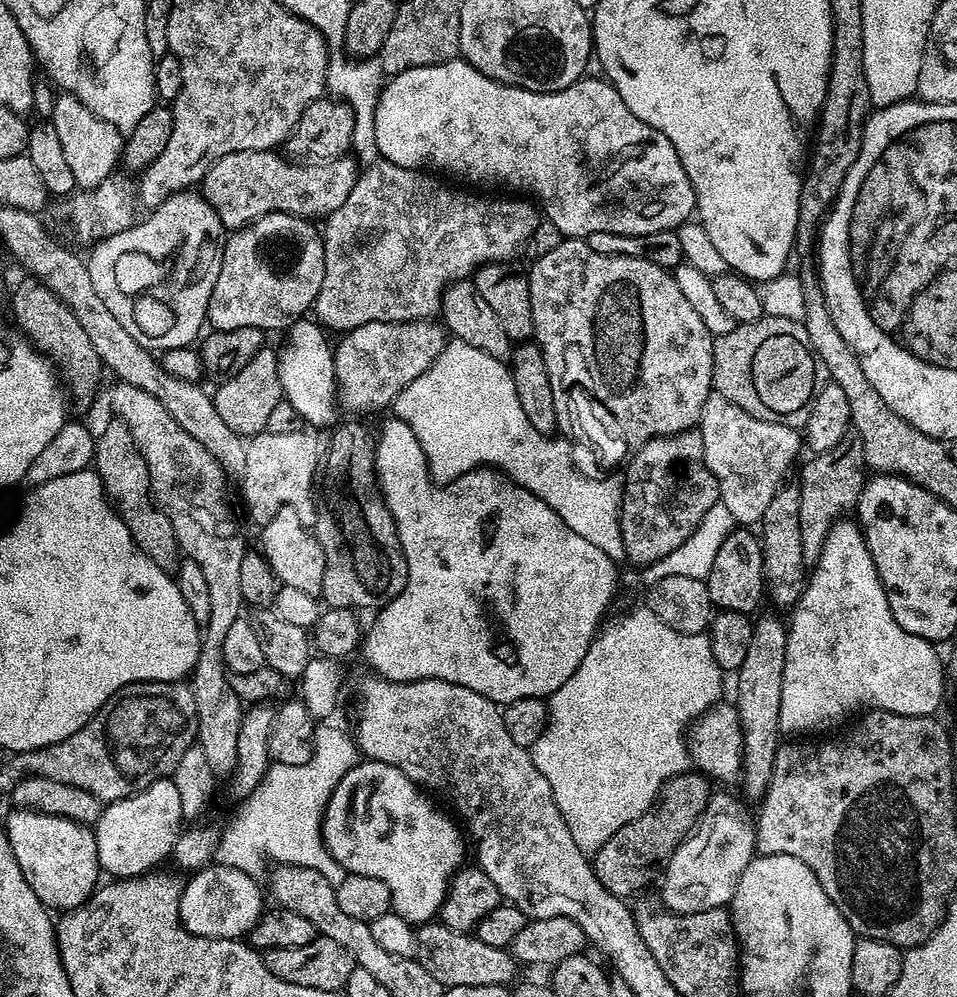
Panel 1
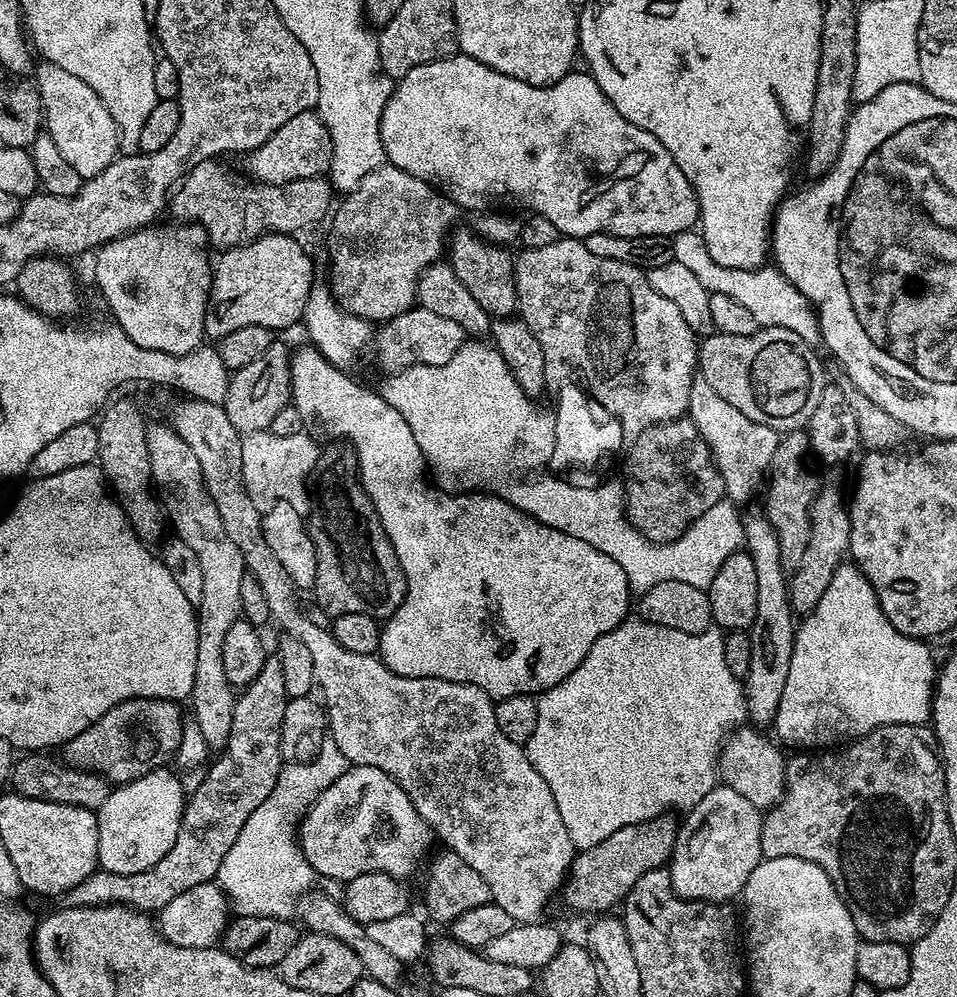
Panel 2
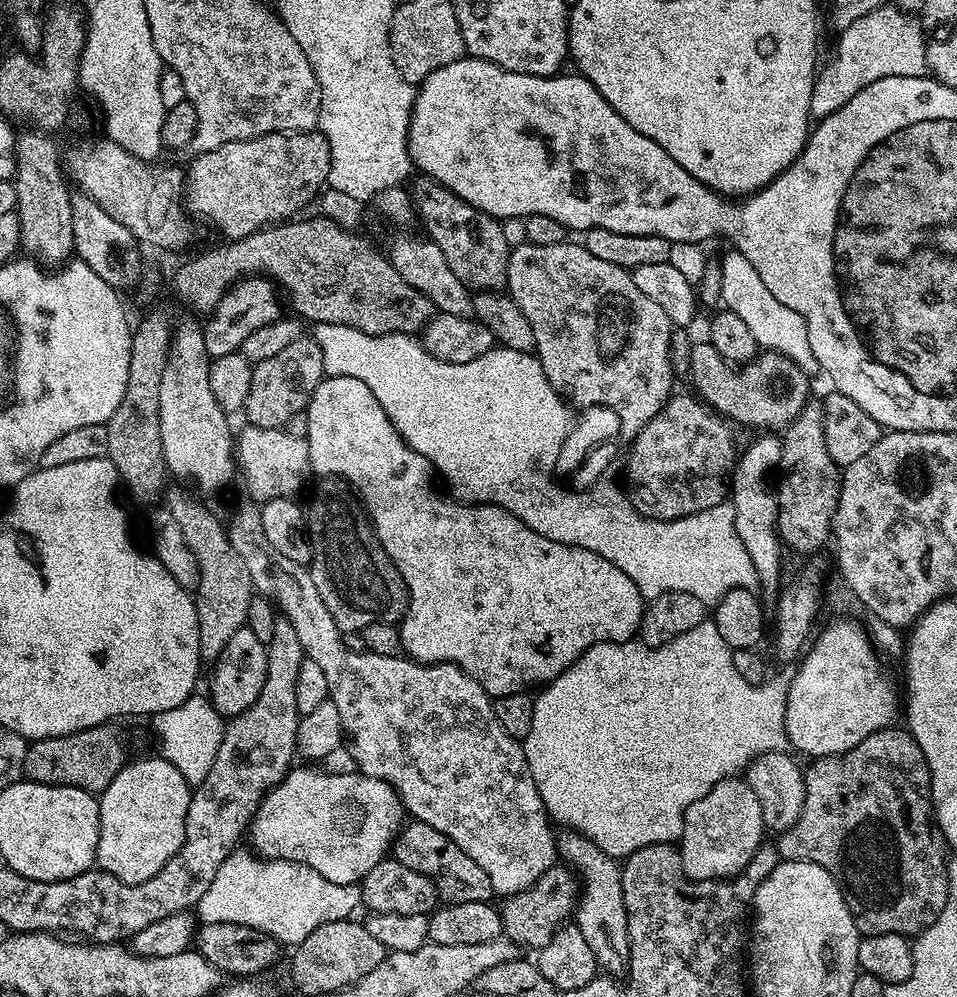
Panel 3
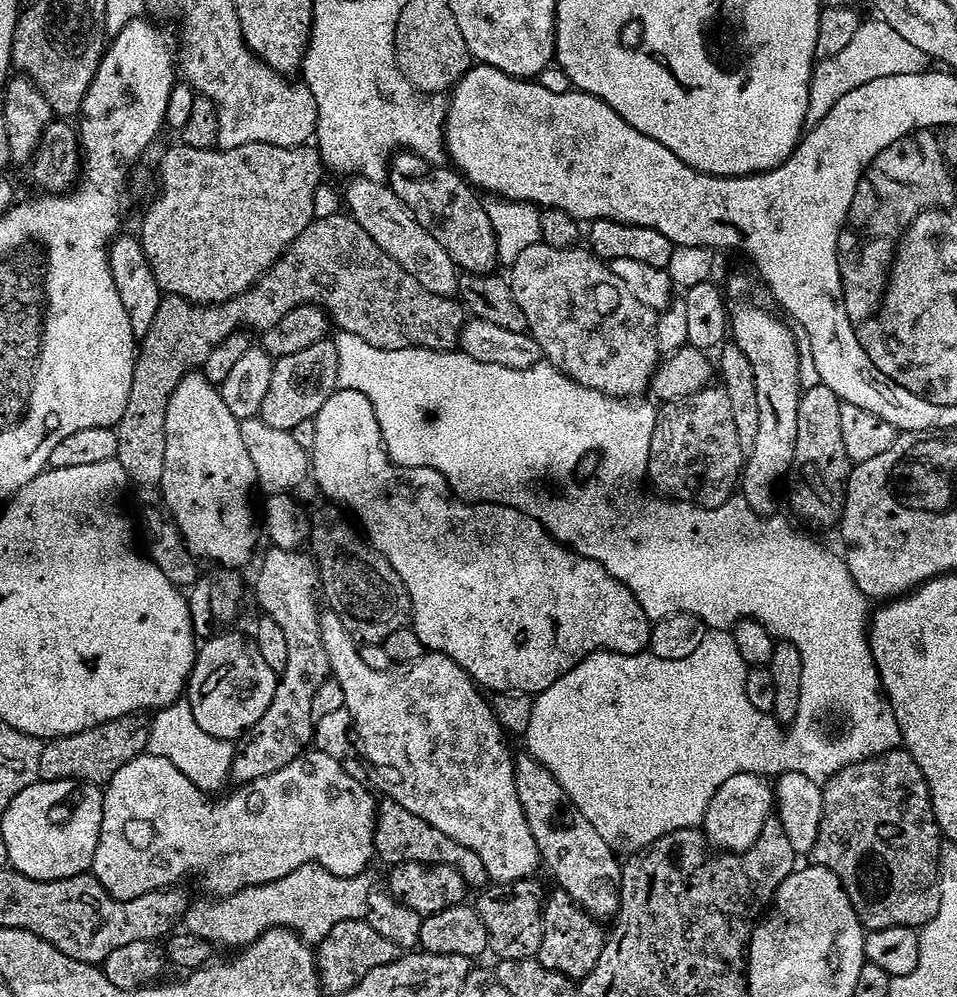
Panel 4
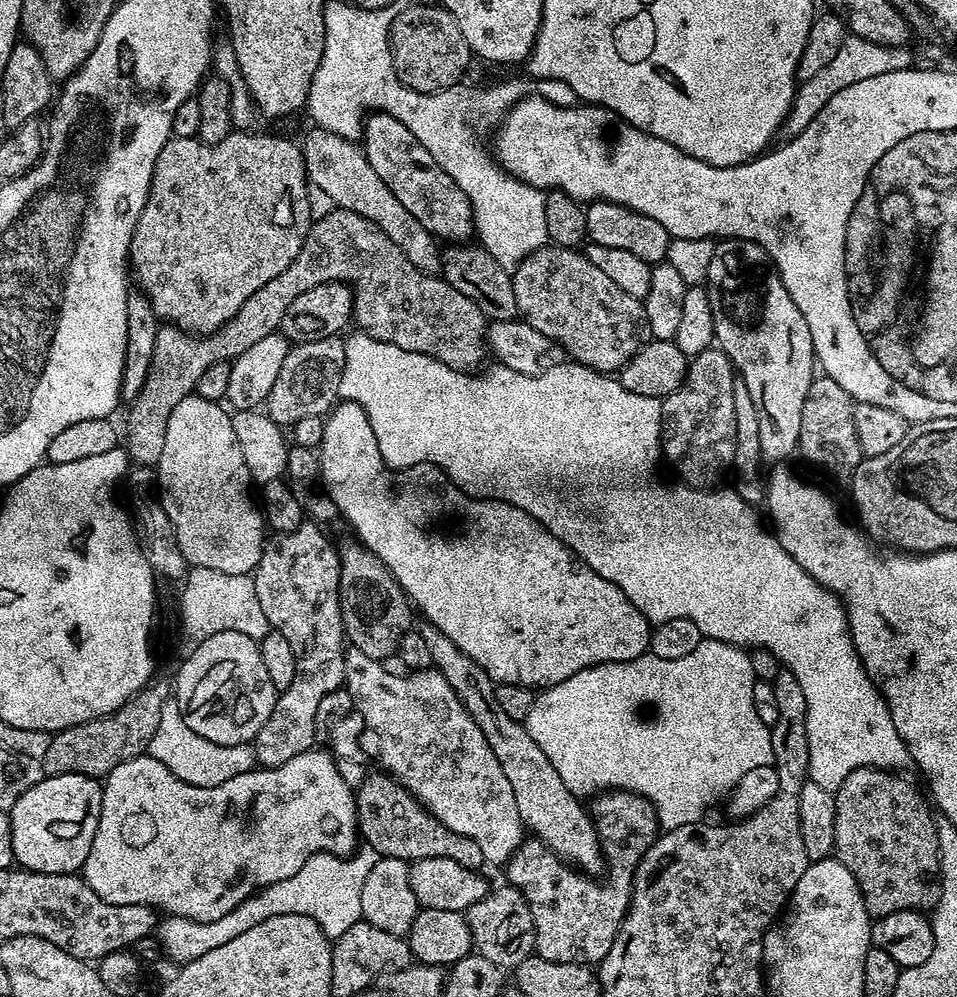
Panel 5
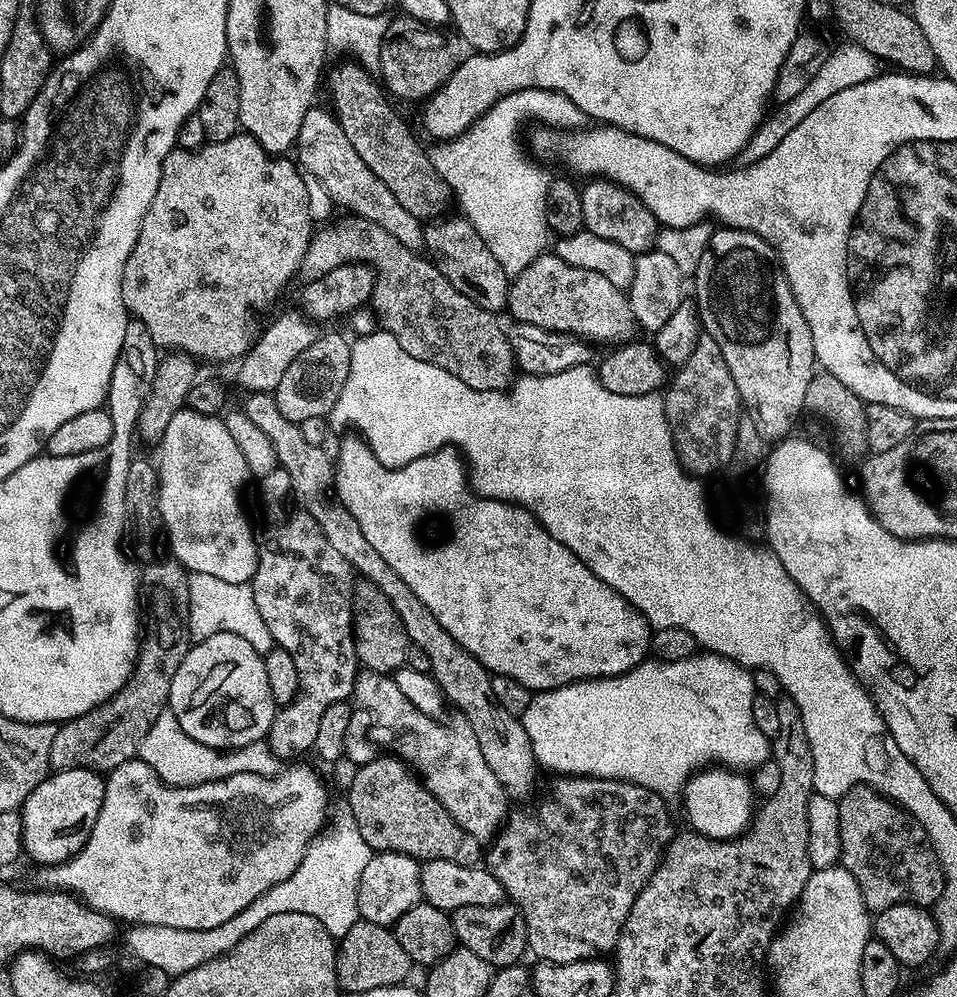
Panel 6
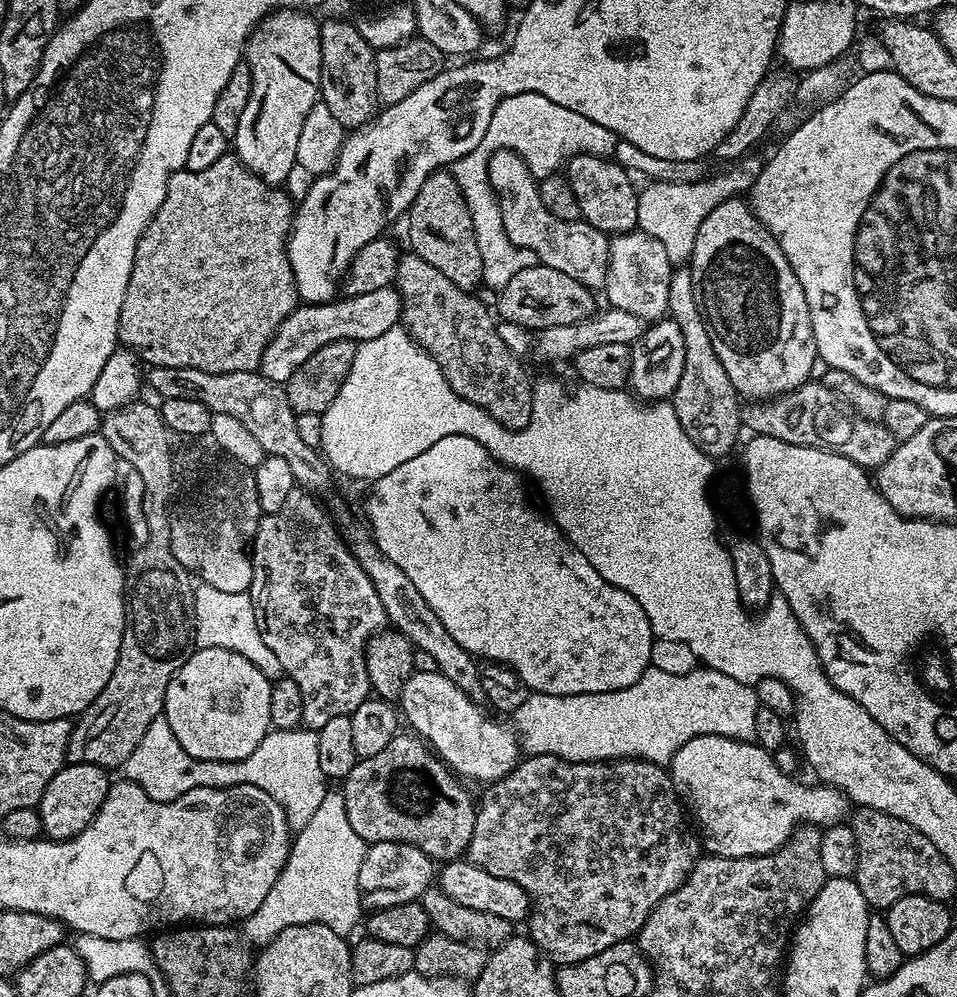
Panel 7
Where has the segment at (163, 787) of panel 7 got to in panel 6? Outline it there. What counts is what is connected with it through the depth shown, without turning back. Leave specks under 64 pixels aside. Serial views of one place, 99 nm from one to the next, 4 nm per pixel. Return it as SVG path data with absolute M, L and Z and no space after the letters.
M169 707L164 708L158 718L154 718L150 730L146 730L146 738L142 738L140 743L138 759L146 762L146 766L158 774L162 783L169 784L171 788L189 788L242 773L273 776L280 768L279 757L272 751L267 739L231 750L202 746L202 742L194 742L194 738L190 738L186 730L178 726L178 718L174 718Z

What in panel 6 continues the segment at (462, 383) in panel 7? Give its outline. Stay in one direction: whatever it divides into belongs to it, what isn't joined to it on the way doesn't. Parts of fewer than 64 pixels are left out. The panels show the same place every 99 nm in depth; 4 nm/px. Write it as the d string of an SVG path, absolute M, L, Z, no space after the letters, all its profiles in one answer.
M355 214L346 218L348 219L338 223L334 228L324 228L321 232L319 229L313 235L308 243L304 261L300 263L300 272L303 275L306 274L305 277L308 280L313 280L334 270L334 266L353 262L371 264L376 273L376 285L372 287L371 307L375 309L379 327L383 331L394 334L394 338L398 338L406 354L454 374L454 378L466 382L466 386L479 392L505 391L513 383L512 372L517 371L505 325L500 325L496 321L497 317L487 312L482 306L478 306L478 302L470 302L466 294L458 294L458 290L454 290L454 286L446 282L444 275L436 269L435 263L427 255L398 242L398 238L382 230L378 222L370 222Z

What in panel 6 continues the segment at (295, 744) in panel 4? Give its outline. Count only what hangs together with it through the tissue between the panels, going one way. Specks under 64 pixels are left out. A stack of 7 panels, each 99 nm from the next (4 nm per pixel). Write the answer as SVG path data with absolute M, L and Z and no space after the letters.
M294 512L285 515L265 540L263 537L259 545L260 557L256 573L250 581L254 603L270 630L275 647L290 654L298 670L300 690L289 704L277 711L272 729L266 737L273 752L280 748L276 753L280 758L296 756L302 752L311 753L315 749L322 714L326 714L329 706L345 703L355 693L358 675L356 639L352 636L352 598L358 583L357 577L350 562L346 562L346 558L342 558L342 554L338 554L330 542L326 542L322 526L318 526L318 522L314 522L308 512Z

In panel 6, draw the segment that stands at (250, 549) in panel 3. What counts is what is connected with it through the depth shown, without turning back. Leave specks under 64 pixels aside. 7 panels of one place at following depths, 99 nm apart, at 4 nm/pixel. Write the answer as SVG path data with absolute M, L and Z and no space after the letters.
M361 671L356 677L354 700L359 707L371 710L375 723L379 727L381 724L392 739L391 751L422 778L423 784L446 806L462 830L482 842L491 841L504 822L510 803L498 778L494 778L494 770L486 766L476 739L463 731L451 732L437 719L420 712L402 694L395 679L383 672Z

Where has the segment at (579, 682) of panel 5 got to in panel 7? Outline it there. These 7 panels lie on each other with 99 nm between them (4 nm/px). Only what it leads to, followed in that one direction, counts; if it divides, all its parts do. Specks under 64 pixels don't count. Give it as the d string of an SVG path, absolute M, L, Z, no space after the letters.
M649 666L642 678L638 678L634 686L626 686L626 690L573 696L532 692L526 702L510 714L510 720L519 737L519 747L529 756L557 756L574 762L648 760L651 764L668 766L680 747L700 735L755 741L754 717L760 708L753 685L738 682L713 668L697 666L690 674L665 674Z

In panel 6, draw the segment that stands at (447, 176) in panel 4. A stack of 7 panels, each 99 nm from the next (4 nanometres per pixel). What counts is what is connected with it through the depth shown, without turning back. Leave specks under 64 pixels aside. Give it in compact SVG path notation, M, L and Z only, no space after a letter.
M354 63L336 64L333 68L331 65L327 69L326 88L328 84L328 92L332 95L331 111L346 133L350 146L358 150L358 158L366 162L368 169L382 181L386 190L390 190L390 194L394 194L394 198L398 198L405 210L410 210L410 214L422 222L427 221L441 213L448 200L450 202L446 182L438 170L434 170L426 148L416 141L403 118L392 109L393 101L386 95L381 81L373 73L372 77L363 63Z

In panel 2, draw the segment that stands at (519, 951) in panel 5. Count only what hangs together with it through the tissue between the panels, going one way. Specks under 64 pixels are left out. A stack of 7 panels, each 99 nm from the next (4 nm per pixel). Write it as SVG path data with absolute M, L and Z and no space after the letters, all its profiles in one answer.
M651 821L622 826L622 830L614 830L606 842L579 849L562 885L565 902L576 912L596 912L594 914L607 913L607 908L612 908L615 904L616 907L623 905L630 890L634 890L634 882L638 882L638 878L642 878L642 874L654 866L652 827Z

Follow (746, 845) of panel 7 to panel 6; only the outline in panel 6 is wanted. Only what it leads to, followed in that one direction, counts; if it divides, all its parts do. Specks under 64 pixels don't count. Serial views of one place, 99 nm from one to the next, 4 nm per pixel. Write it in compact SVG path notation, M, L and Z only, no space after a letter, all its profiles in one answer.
M712 766L701 769L693 773L682 789L684 796L684 808L686 816L690 822L689 827L699 833L700 836L709 837L711 840L730 840L743 835L750 826L754 816L754 806L752 810L752 796L754 797L754 788L751 781L743 777L739 771L725 768L722 766Z

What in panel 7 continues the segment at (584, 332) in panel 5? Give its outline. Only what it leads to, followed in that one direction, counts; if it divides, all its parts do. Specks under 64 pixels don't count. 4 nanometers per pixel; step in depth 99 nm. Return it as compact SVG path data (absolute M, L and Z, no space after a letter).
M537 262L526 270L514 274L504 288L499 289L500 316L504 322L520 325L525 330L539 330L550 326L566 326L570 322L585 320L597 311L598 303L593 289L578 282L578 278L570 278L570 274L562 274L562 270L554 270L550 266Z

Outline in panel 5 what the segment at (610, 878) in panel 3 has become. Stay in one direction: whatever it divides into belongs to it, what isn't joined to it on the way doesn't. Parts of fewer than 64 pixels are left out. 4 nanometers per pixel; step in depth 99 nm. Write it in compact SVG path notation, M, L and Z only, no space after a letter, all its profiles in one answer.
M424 622L421 625L419 625L418 631L422 642L426 642L426 647L430 650L432 668L440 672L442 678L446 678L446 682L450 682L454 694L458 694L458 698L466 706L470 718L474 718L478 730L482 730L494 758L498 760L498 766L502 768L502 774L506 774L506 782L510 782L510 790L514 790L514 802L518 806L521 824L565 864L584 874L596 874L596 871L599 873L605 867L606 860L602 855L602 841L596 835L595 825L592 823L592 817L586 811L585 805L583 808L580 805L583 803L578 799L576 793L568 789L566 782L562 782L562 778L558 778L558 770L554 770L554 766L546 758L546 754L542 754L542 750L538 750L538 742L534 742L534 738L530 738L527 727L521 721L507 717L498 707L498 702L494 698L496 684L488 677L486 670L482 670L469 656L462 654L462 650L458 650L458 646L454 646L454 642L450 642L450 638L446 638L441 632L438 632L433 624Z

